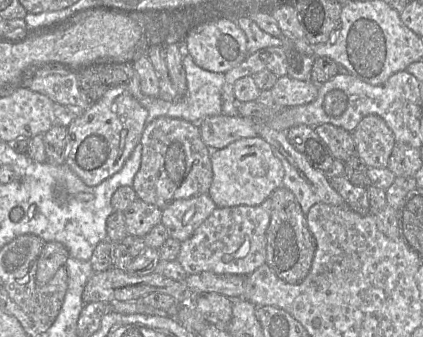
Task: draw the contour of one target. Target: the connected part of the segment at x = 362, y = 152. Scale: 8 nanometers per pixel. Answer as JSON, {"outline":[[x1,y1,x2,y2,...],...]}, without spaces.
{"outline":[[377,115,363,117,353,130,356,155,368,168,386,168,396,144,394,134]]}

